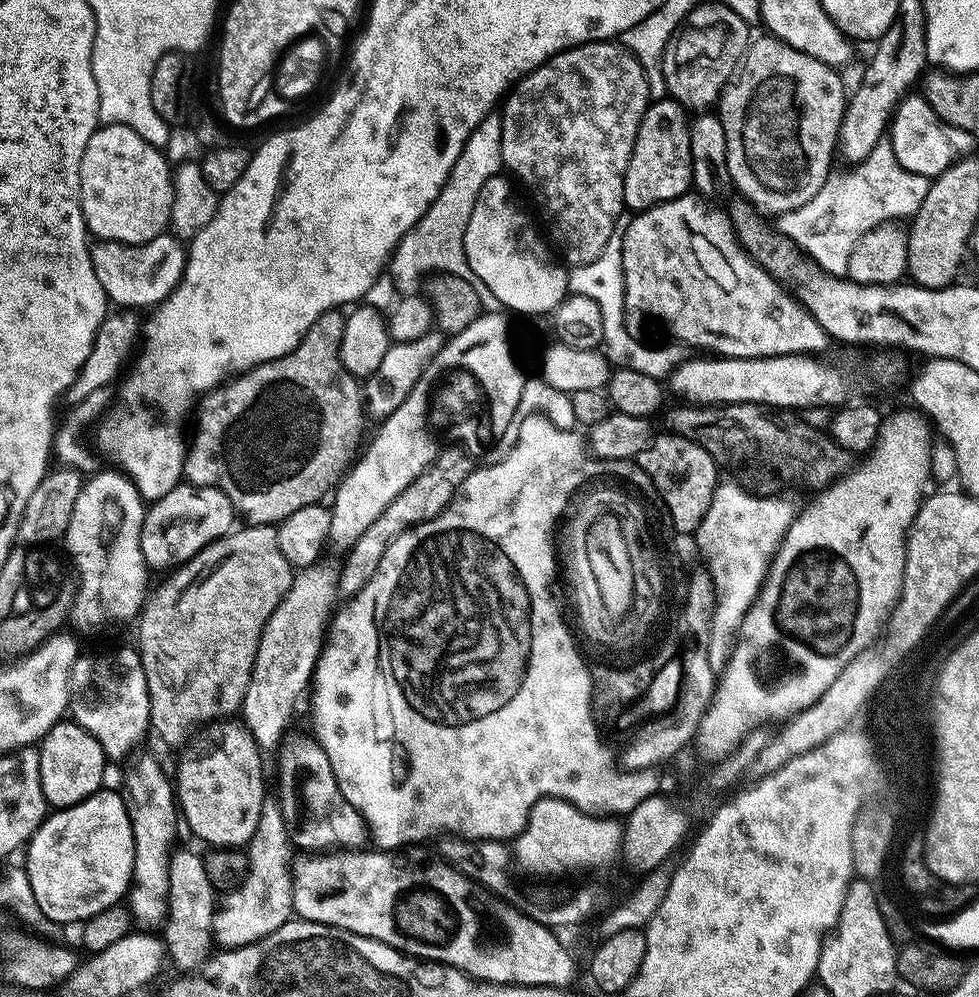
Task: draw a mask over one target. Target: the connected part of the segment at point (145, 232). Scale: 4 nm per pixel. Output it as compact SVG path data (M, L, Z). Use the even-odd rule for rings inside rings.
M106 124L86 142L80 171L80 205L84 223L97 241L149 243L167 233L174 206L174 172L165 153L146 142L130 126Z

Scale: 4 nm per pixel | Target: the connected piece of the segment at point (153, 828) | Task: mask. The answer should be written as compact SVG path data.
M148 752L135 756L127 761L122 787L134 838L134 870L126 904L139 923L141 920L144 924L159 925L168 909L168 843L177 839L178 801L173 781L169 773L164 773L163 766Z

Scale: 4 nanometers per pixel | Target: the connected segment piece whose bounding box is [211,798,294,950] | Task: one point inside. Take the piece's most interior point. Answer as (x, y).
(263, 901)

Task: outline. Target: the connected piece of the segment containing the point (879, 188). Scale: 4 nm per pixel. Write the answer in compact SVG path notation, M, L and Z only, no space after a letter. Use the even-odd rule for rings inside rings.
M887 139L880 140L868 157L851 167L845 176L836 175L829 175L822 190L818 190L806 206L775 217L774 228L821 271L843 277L850 262L850 250L854 250L858 238L881 224L904 222L915 216L926 198L930 180L905 170L898 158L894 158L894 150Z

